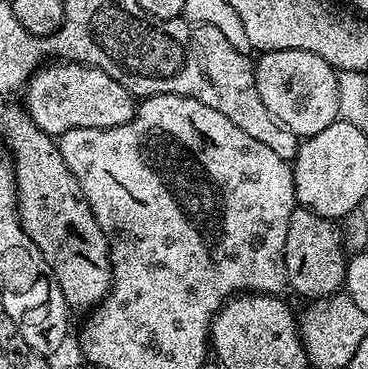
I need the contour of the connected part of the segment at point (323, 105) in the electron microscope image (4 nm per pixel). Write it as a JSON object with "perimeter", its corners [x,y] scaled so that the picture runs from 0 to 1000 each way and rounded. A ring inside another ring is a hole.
{"perimeter":[[[837,136],[717,141],[690,179],[696,244],[707,244],[717,287],[813,374],[870,363],[880,341],[902,341],[902,331],[921,322],[916,206],[899,173],[859,146],[837,146]]]}

